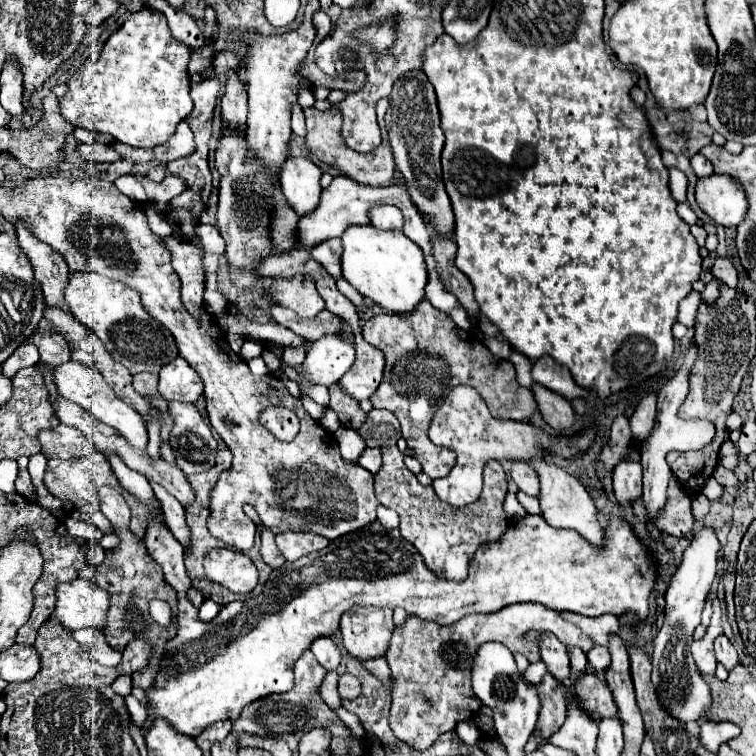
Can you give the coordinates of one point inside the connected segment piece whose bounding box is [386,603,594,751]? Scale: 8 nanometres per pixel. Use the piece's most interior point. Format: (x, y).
(431, 664)

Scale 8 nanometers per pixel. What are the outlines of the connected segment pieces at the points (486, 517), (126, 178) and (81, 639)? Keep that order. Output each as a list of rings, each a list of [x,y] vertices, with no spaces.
[[[392,445],[382,447],[382,467],[374,475],[376,497],[384,507],[398,511],[400,533],[410,541],[424,557],[426,565],[438,573],[438,577],[448,577],[462,581],[468,575],[468,561],[476,553],[478,545],[498,541],[502,533],[510,527],[504,511],[504,499],[508,493],[506,473],[498,461],[490,461],[484,469],[484,489],[478,501],[466,507],[454,507],[440,501],[432,487],[418,483],[418,477],[404,465],[404,453]]]
[[[130,173],[130,175],[122,175],[122,177],[118,177],[116,181],[114,181],[114,185],[126,195],[126,197],[130,197],[132,201],[136,199],[136,201],[146,201],[146,191],[144,191],[144,185]]]
[[[78,629],[74,631],[74,639],[82,645],[82,649],[86,649],[86,653],[90,653],[90,657],[94,657],[98,663],[106,665],[106,667],[114,667],[118,665],[118,661],[122,659],[120,651],[114,651],[104,633],[100,629]]]

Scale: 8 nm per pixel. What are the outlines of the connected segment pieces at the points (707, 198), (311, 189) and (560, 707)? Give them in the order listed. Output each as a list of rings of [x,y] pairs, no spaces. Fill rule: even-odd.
[[[716,173],[698,179],[696,203],[718,225],[724,227],[738,227],[748,209],[742,185],[730,175]]]
[[[290,157],[280,169],[280,185],[288,205],[296,215],[306,215],[318,205],[322,187],[320,187],[322,169],[306,157]]]
[[[546,673],[538,683],[538,699],[540,699],[540,711],[534,733],[540,737],[550,737],[566,721],[566,705],[568,705],[566,689],[556,677]]]

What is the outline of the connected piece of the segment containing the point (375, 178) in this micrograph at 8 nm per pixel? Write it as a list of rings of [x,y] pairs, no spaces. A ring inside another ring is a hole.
[[[380,99],[376,103],[377,121],[381,130],[382,145],[378,149],[374,149],[372,153],[358,153],[352,151],[348,145],[344,145],[342,141],[342,113],[336,107],[330,107],[328,111],[318,111],[314,107],[304,109],[306,115],[306,127],[308,127],[308,135],[306,135],[306,147],[310,149],[310,153],[322,161],[332,165],[334,169],[338,169],[342,175],[348,175],[350,179],[362,183],[362,185],[372,185],[372,187],[388,187],[394,185],[394,157],[390,153],[390,143],[388,143],[388,131],[384,127],[384,113],[388,109],[388,99]]]

